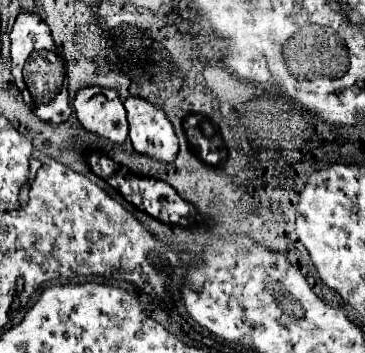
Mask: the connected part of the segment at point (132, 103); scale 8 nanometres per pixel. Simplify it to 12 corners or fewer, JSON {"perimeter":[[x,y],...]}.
{"perimeter":[[128,98],[134,150],[174,162],[178,138],[166,114]]}

